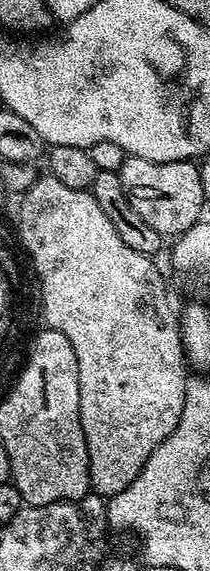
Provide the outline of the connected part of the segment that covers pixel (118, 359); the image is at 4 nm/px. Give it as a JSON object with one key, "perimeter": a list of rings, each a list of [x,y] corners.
{"perimeter":[[[50,174],[40,175],[27,192],[22,193],[19,204],[19,240],[23,243],[25,251],[31,255],[31,264],[35,267],[35,276],[39,279],[37,284],[38,299],[46,307],[48,326],[65,334],[69,338],[69,346],[73,346],[73,354],[77,354],[77,374],[79,375],[79,389],[81,390],[81,426],[85,434],[85,446],[89,454],[89,478],[91,479],[91,492],[94,495],[110,498],[121,494],[137,474],[141,474],[141,466],[149,462],[149,454],[177,430],[177,422],[181,422],[181,410],[185,410],[185,390],[189,379],[189,365],[183,351],[183,333],[181,320],[177,315],[177,308],[171,305],[171,296],[167,293],[167,284],[159,273],[159,268],[152,257],[141,254],[125,246],[121,234],[113,230],[113,222],[105,215],[105,210],[97,206],[97,198],[91,196],[90,191],[75,190],[65,186]]]}

